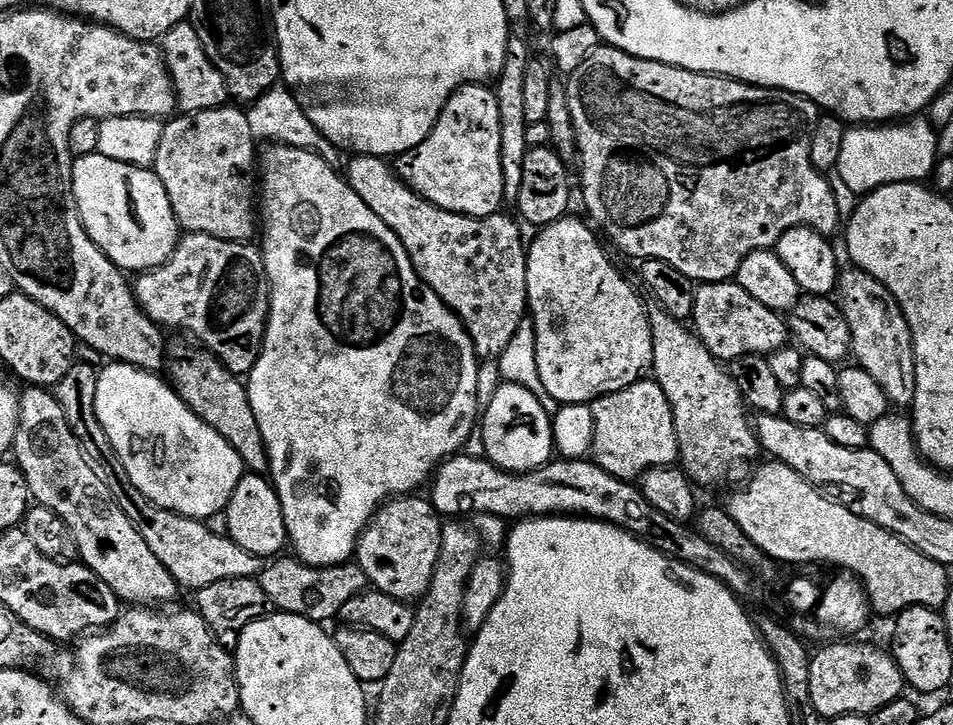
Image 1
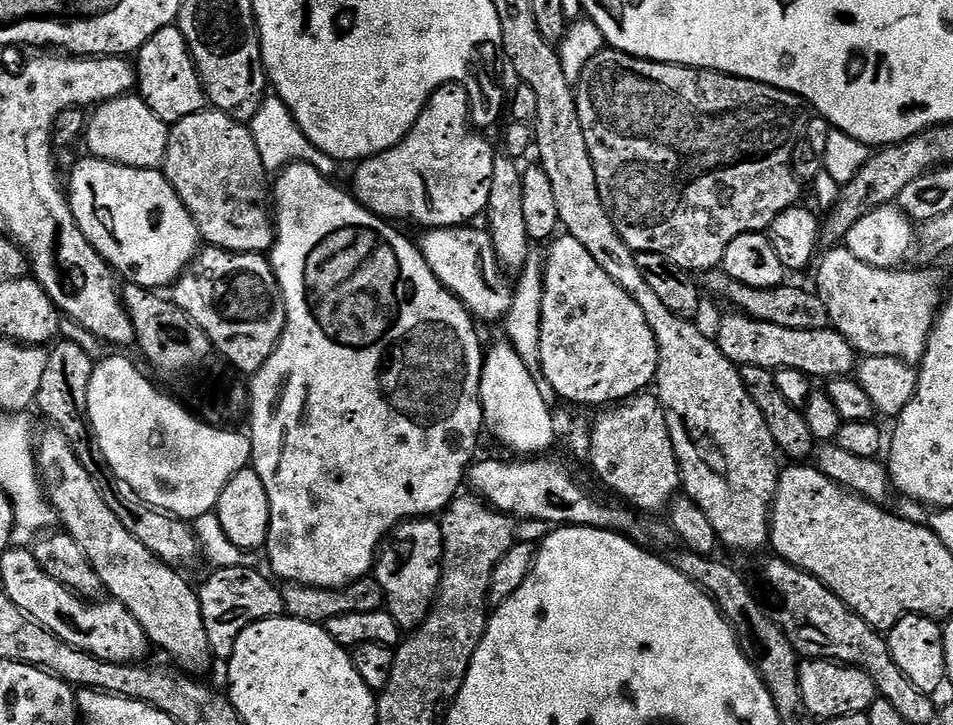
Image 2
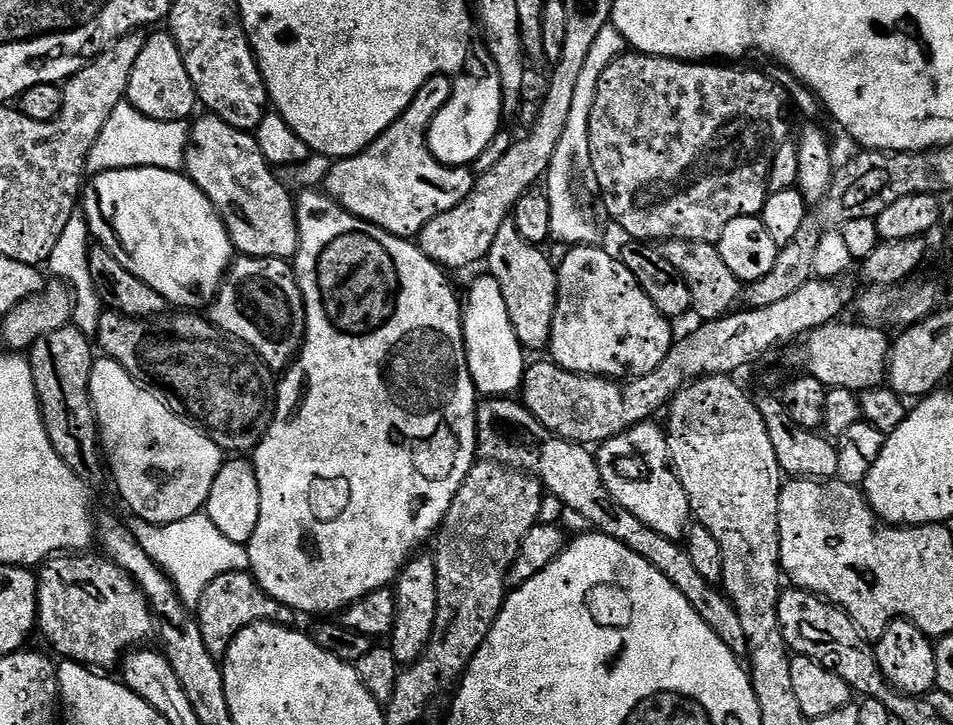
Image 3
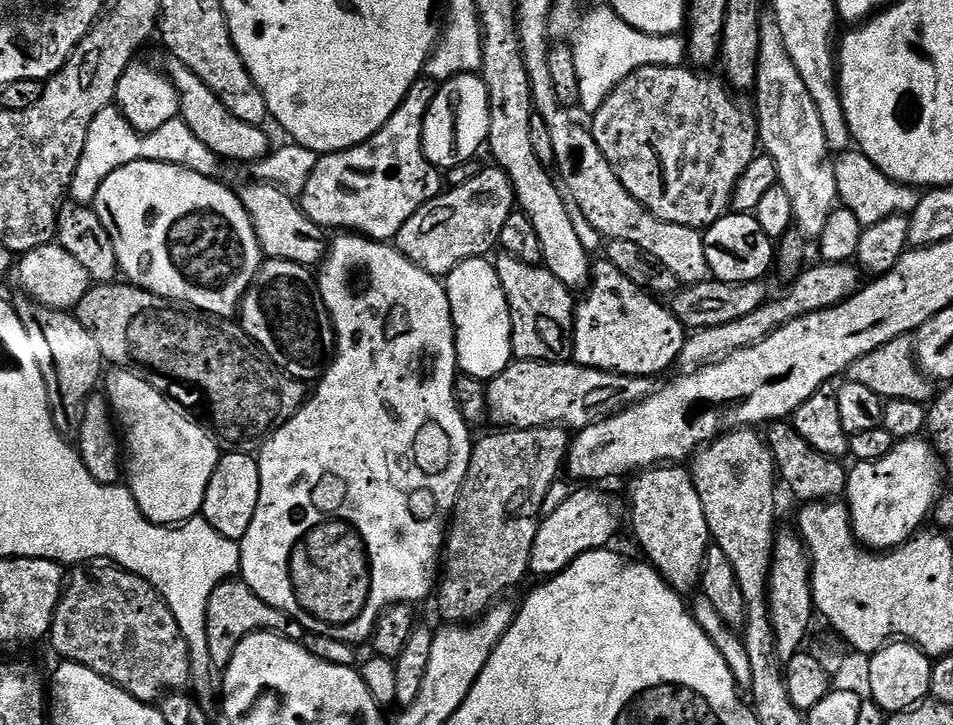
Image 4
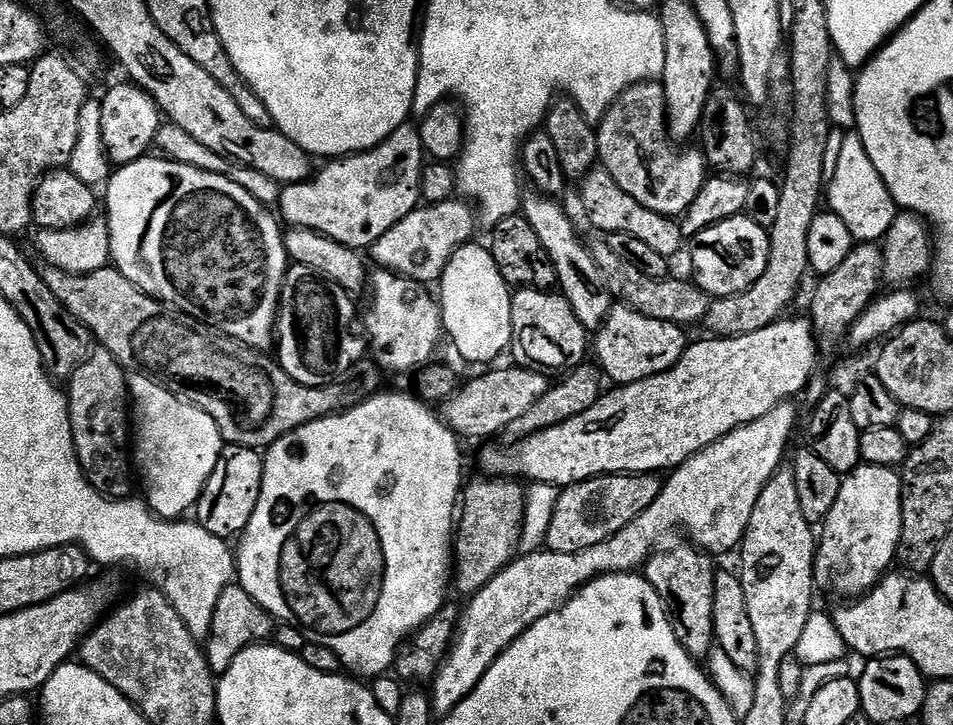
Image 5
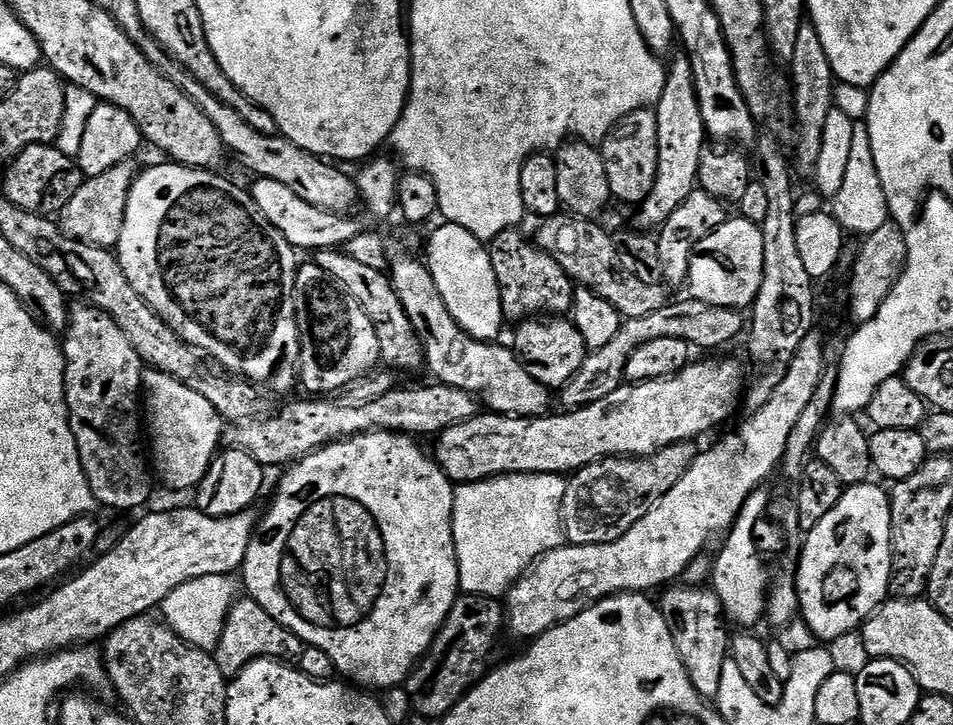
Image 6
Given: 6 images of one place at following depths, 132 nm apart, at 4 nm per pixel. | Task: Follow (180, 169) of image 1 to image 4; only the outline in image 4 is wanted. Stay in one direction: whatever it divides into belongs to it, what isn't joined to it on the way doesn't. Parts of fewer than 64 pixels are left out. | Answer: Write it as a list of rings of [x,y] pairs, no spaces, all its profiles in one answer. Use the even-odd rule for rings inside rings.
[[[248,182],[238,192],[246,214],[250,214],[250,222],[256,231],[261,253],[270,260],[285,260],[301,264],[303,268],[315,269],[328,255],[330,243],[325,229],[319,228],[302,211],[293,197],[287,196],[281,188],[274,184]]]

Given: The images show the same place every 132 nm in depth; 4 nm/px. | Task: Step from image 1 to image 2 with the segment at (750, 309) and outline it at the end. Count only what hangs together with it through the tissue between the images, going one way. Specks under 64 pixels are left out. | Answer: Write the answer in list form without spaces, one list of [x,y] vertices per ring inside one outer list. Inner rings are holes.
[[[728,310],[720,320],[720,329],[714,332],[716,345],[737,366],[762,366],[763,368],[802,370],[813,378],[852,376],[858,367],[858,353],[852,343],[835,328],[818,330],[790,330],[770,322],[755,320],[739,310]]]

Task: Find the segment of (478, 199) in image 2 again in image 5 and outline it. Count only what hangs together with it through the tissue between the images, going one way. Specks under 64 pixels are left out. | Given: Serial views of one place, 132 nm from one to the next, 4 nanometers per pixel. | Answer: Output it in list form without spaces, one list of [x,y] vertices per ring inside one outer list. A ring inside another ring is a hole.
[[[415,123],[403,124],[377,148],[332,158],[325,164],[328,165],[321,172],[319,169],[311,178],[281,187],[278,216],[288,228],[314,230],[326,238],[334,238],[334,242],[342,242],[342,246],[347,248],[368,250],[374,242],[378,242],[378,238],[382,238],[382,234],[386,234],[386,230],[390,230],[390,226],[402,222],[402,218],[406,218],[406,214],[413,212],[421,203],[420,179],[426,165],[426,151],[420,129]]]

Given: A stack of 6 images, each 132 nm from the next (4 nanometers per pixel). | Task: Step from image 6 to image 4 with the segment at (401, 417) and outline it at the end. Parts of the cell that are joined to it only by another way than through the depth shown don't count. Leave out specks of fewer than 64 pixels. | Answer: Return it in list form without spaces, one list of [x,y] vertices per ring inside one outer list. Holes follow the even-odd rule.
[[[513,359],[502,374],[487,381],[486,387],[488,414],[491,423],[496,423],[493,425],[505,429],[559,426],[579,430],[642,402],[654,390],[654,380],[650,376],[619,376],[617,372],[584,368],[575,362],[551,364]]]

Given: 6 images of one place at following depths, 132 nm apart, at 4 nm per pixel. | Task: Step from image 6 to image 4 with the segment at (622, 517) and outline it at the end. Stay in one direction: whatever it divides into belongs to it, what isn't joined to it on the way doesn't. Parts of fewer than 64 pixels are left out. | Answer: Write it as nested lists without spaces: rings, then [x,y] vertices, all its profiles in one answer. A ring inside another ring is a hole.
[[[584,486],[581,492],[569,491],[566,502],[558,510],[547,513],[540,521],[540,529],[532,543],[528,571],[536,578],[551,578],[570,567],[587,552],[607,549],[620,528],[620,508],[604,492]]]

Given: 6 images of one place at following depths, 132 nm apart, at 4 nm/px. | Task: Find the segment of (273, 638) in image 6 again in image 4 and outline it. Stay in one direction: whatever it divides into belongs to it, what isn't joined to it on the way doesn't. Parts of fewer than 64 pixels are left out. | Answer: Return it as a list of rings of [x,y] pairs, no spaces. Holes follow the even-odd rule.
[[[243,578],[223,580],[210,594],[210,606],[206,606],[206,646],[210,646],[210,662],[213,669],[228,667],[234,650],[250,634],[255,632],[274,632],[288,640],[303,641],[306,633],[297,620],[290,618],[282,610],[262,602]]]

